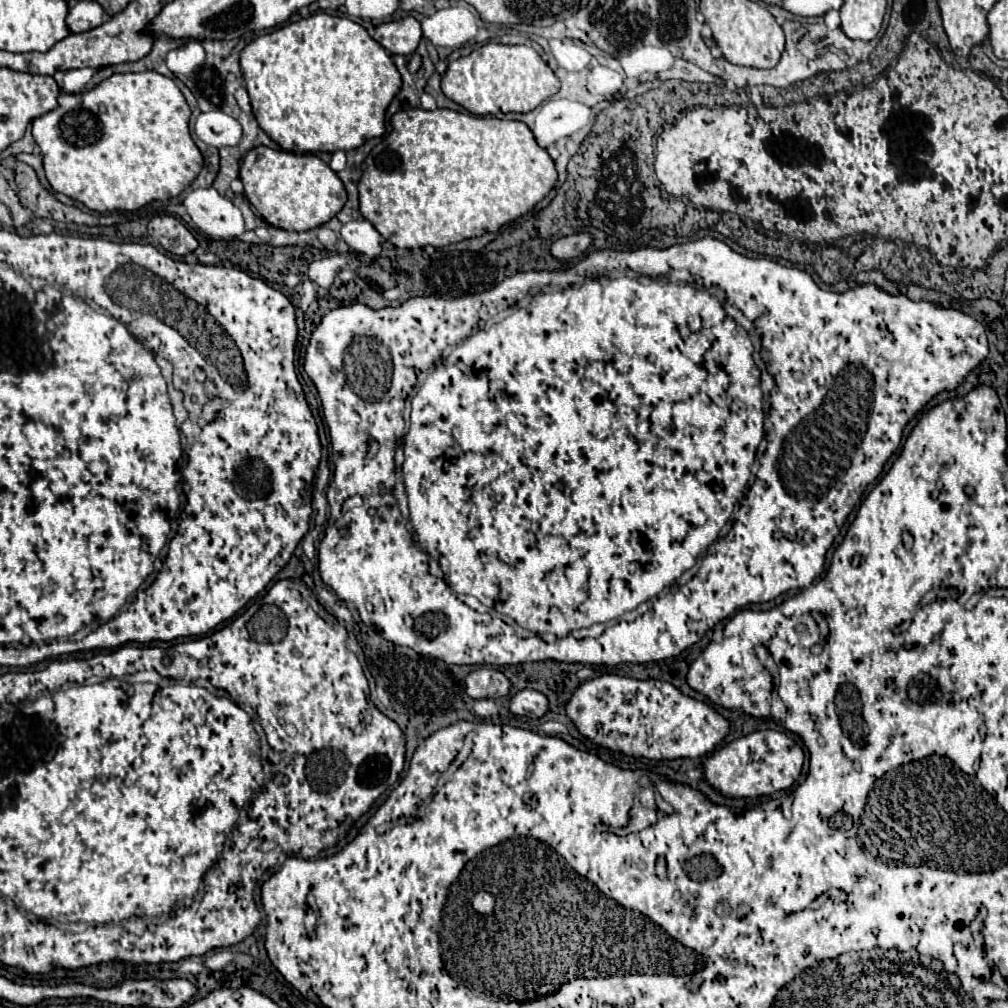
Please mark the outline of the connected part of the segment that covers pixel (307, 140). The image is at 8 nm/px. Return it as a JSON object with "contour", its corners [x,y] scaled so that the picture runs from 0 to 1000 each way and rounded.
{"contour":[[[313,13],[306,19],[298,19],[298,21],[292,21],[288,25],[282,25],[278,29],[274,29],[272,33],[266,33],[266,35],[260,35],[256,39],[252,39],[250,43],[246,43],[240,53],[238,53],[238,66],[240,66],[240,74],[242,74],[242,80],[244,80],[244,88],[246,88],[246,94],[248,94],[248,102],[250,102],[250,112],[252,116],[256,114],[256,124],[260,126],[260,130],[264,130],[264,134],[268,134],[268,138],[272,138],[280,148],[284,150],[290,150],[290,152],[331,152],[333,148],[339,148],[339,150],[347,150],[347,148],[353,148],[357,144],[361,144],[365,138],[369,136],[377,136],[381,132],[381,112],[383,112],[383,106],[387,104],[387,100],[391,98],[391,94],[395,92],[395,88],[399,86],[399,78],[397,78],[397,72],[387,57],[387,53],[377,47],[367,35],[365,31],[347,21],[345,17],[331,17],[331,15],[325,15],[325,13]]]}

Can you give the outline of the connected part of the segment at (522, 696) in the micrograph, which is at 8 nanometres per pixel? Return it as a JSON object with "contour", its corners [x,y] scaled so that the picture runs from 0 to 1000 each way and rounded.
{"contour":[[[520,684],[520,686],[514,686],[506,693],[504,703],[510,709],[522,709],[522,711],[534,713],[534,711],[538,711],[544,705],[544,693],[538,688],[534,688],[534,686]]]}

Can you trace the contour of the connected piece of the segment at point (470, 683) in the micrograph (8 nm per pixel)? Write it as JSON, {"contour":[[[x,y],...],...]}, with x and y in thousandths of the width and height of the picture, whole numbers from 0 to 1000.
{"contour":[[[474,662],[470,664],[462,676],[462,688],[468,691],[468,693],[494,693],[494,691],[500,691],[504,689],[506,686],[506,676],[496,668],[496,666],[490,666],[486,662]]]}

